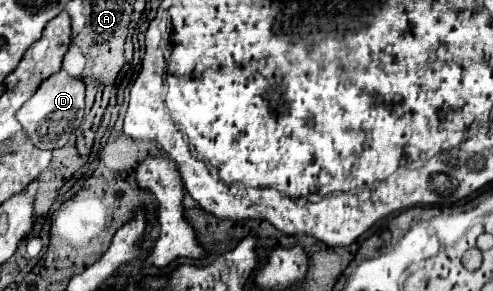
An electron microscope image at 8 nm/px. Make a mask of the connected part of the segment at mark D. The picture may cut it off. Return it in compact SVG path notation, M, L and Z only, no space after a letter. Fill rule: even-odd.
M60 70L54 76L46 78L38 86L34 96L16 112L16 118L22 124L24 132L28 134L30 142L42 150L62 148L80 126L82 116L84 116L84 82L78 76L70 76L66 70Z

